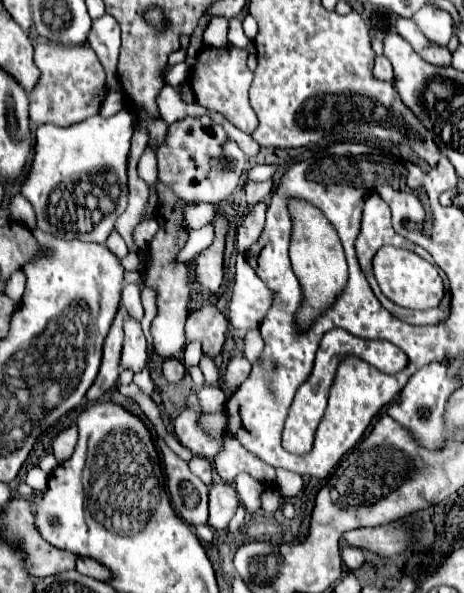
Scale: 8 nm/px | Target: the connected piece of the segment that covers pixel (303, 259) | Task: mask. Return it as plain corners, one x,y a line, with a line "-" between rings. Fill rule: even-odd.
288,200
288,212
292,216
290,260
304,292
304,300
296,312
296,332
304,334
306,328
312,326
312,320
320,316
320,312
332,308
336,296
340,296
344,284
348,282
348,270
336,230
332,228
332,224
328,224
328,218
314,204
308,204
306,200

